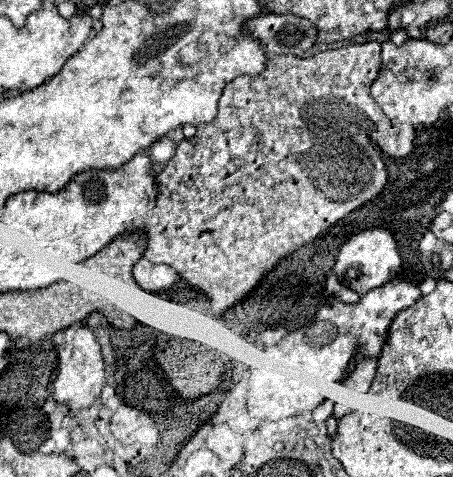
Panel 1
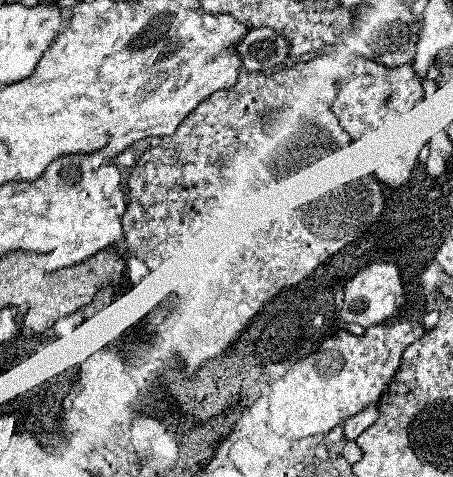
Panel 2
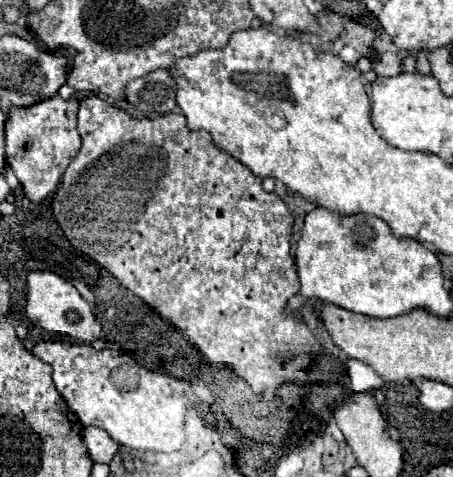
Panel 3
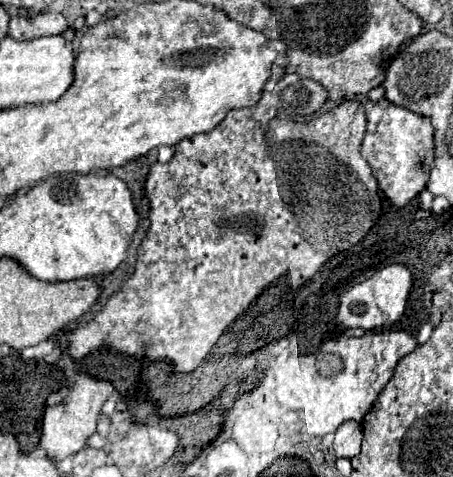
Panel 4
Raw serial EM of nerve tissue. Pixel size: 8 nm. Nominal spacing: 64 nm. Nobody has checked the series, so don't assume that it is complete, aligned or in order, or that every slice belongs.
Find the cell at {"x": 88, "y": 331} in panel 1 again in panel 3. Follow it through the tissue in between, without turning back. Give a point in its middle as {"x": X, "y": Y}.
{"x": 358, "y": 416}

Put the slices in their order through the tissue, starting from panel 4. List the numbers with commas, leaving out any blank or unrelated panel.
4, 3, 2, 1

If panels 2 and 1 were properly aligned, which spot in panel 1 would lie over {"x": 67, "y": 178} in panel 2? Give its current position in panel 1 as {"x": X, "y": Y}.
{"x": 89, "y": 187}

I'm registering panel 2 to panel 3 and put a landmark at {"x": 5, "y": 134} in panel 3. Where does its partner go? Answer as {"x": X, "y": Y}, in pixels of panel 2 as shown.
{"x": 410, "y": 98}

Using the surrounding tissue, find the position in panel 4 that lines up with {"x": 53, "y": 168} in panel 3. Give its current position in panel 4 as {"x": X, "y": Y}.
{"x": 386, "y": 173}

